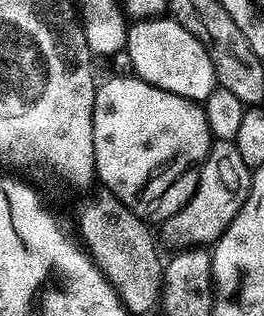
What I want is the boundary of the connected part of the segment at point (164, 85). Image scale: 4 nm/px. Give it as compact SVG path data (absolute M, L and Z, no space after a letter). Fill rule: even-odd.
M171 16L150 17L129 24L126 48L133 74L162 91L202 103L210 91L218 88L214 63L210 63L206 47L202 47L202 43L198 43L198 39L194 39L194 35L190 35L190 31L172 20Z

